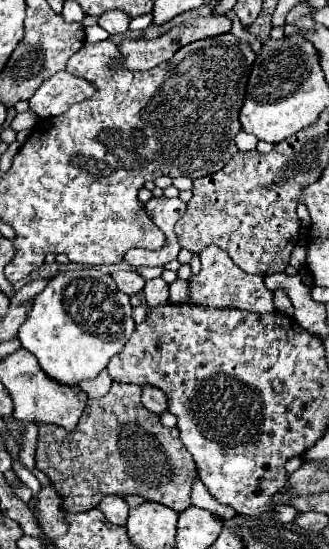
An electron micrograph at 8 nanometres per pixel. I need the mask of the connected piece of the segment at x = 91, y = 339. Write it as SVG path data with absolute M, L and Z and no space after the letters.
M77 267L57 271L49 277L47 287L31 301L17 339L37 357L49 377L65 385L77 385L81 379L93 379L121 351L135 329L131 309L129 297L101 269Z

